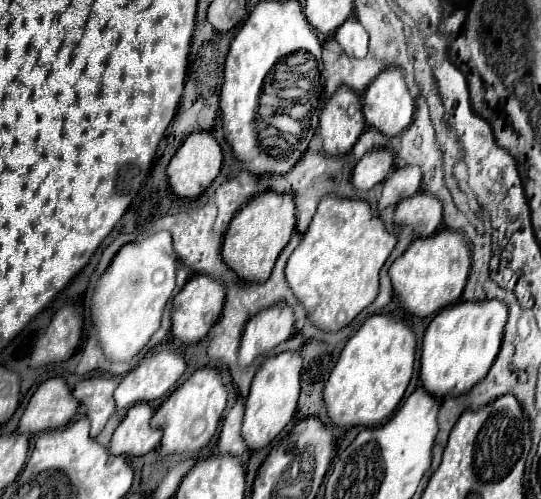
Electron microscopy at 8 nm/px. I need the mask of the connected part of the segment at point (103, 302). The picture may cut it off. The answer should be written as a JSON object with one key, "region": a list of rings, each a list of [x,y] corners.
{"region":[[[161,231],[123,245],[107,271],[99,277],[91,299],[91,317],[99,347],[109,361],[131,361],[159,329],[163,309],[175,287],[177,265],[171,233]]]}

